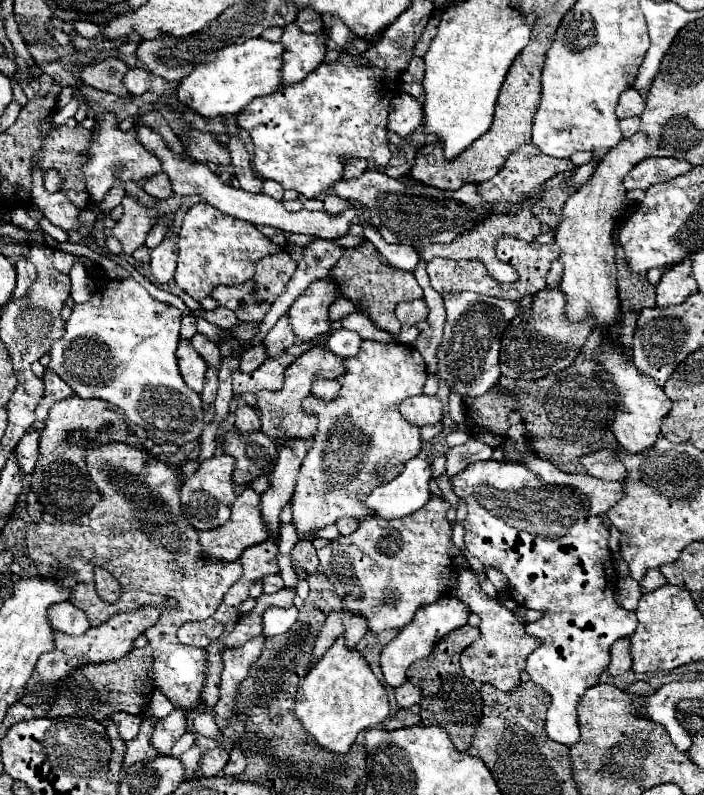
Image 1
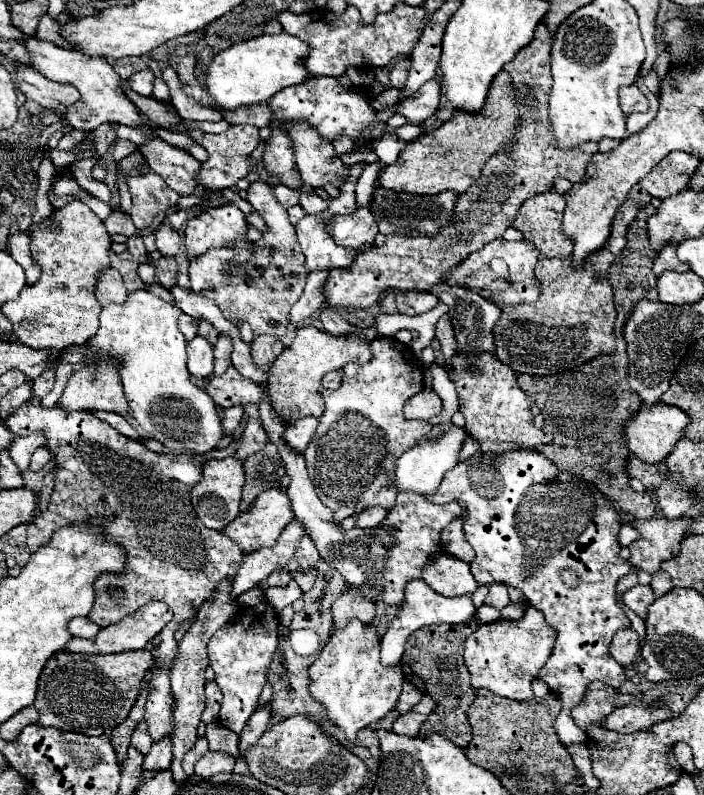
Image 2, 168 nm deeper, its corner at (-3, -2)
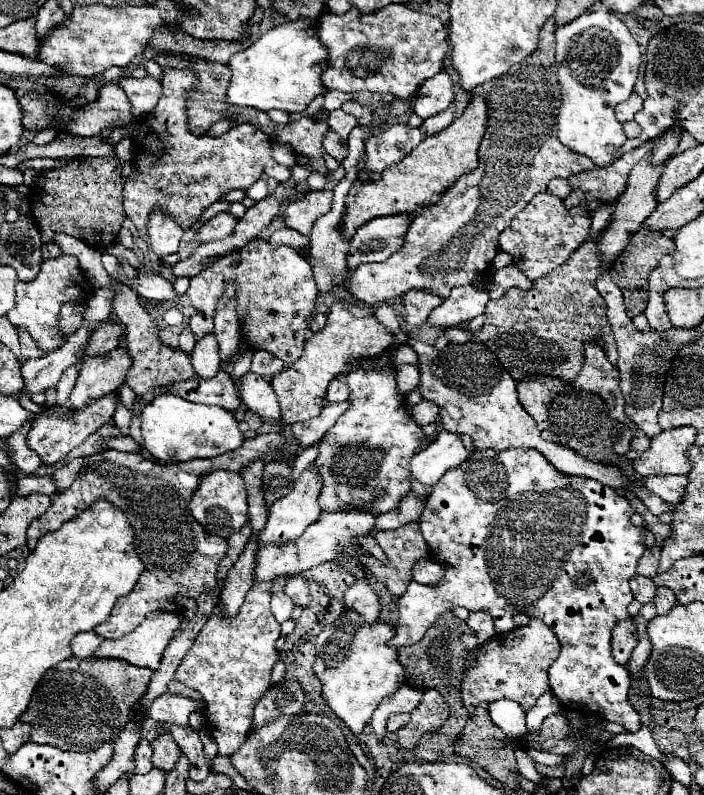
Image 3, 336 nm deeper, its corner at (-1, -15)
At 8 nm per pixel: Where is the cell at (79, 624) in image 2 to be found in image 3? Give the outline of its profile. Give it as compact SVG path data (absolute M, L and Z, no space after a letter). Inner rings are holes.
M85 631L85 633L77 633L73 637L71 649L73 649L73 655L75 657L85 659L85 657L91 657L101 643L103 643L103 637L101 635L97 635L95 631Z

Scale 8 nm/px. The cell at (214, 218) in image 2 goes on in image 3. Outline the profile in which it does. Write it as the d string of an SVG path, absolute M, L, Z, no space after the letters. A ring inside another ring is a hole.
M219 213L215 217L211 217L207 223L201 225L201 229L197 231L197 237L201 239L201 243L207 243L207 241L219 241L219 239L225 239L233 233L233 227L235 227L237 219L233 215L227 213Z

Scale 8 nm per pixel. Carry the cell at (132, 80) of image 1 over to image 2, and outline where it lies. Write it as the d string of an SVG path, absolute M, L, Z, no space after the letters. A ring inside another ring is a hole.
M147 68L147 70L135 72L135 74L127 80L127 84L129 84L135 92L139 92L139 94L143 94L143 96L151 96L153 80L155 80L155 76L153 76L153 72Z

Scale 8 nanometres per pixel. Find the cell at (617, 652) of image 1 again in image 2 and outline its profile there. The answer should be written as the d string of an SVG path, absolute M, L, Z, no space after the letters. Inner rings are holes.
M627 628L627 630L619 630L615 636L613 636L613 642L611 642L611 656L615 658L615 662L619 666L629 666L633 664L633 660L637 658L639 654L639 636L633 628Z

